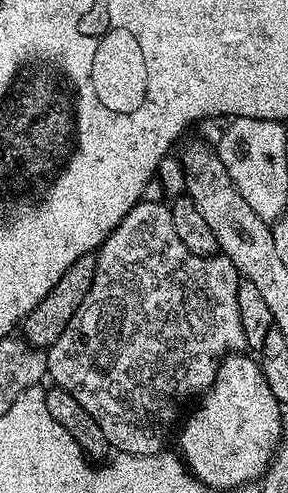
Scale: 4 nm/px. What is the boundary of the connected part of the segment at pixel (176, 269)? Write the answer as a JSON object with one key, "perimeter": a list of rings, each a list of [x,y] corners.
{"perimeter":[[[164,201],[138,202],[137,206],[131,208],[131,212],[127,212],[127,216],[123,216],[123,220],[109,233],[109,239],[99,247],[96,255],[95,278],[91,280],[91,288],[87,288],[87,296],[83,296],[83,304],[75,308],[75,316],[71,316],[71,324],[63,328],[63,336],[59,336],[59,340],[55,340],[55,344],[47,351],[47,374],[50,379],[53,377],[54,387],[66,390],[68,394],[75,396],[75,400],[79,400],[82,408],[91,412],[91,420],[95,420],[95,424],[103,428],[103,436],[114,451],[123,454],[159,454],[166,449],[165,441],[168,440],[173,425],[175,430],[182,417],[181,409],[189,401],[192,403],[198,396],[204,395],[205,391],[213,386],[213,381],[217,379],[217,370],[225,358],[246,349],[243,324],[239,324],[239,296],[237,295],[239,275],[235,264],[231,264],[229,258],[224,256],[204,258],[195,256],[195,252],[187,252],[187,244],[179,240],[179,235],[175,232],[175,223],[171,221],[169,206]]]}

